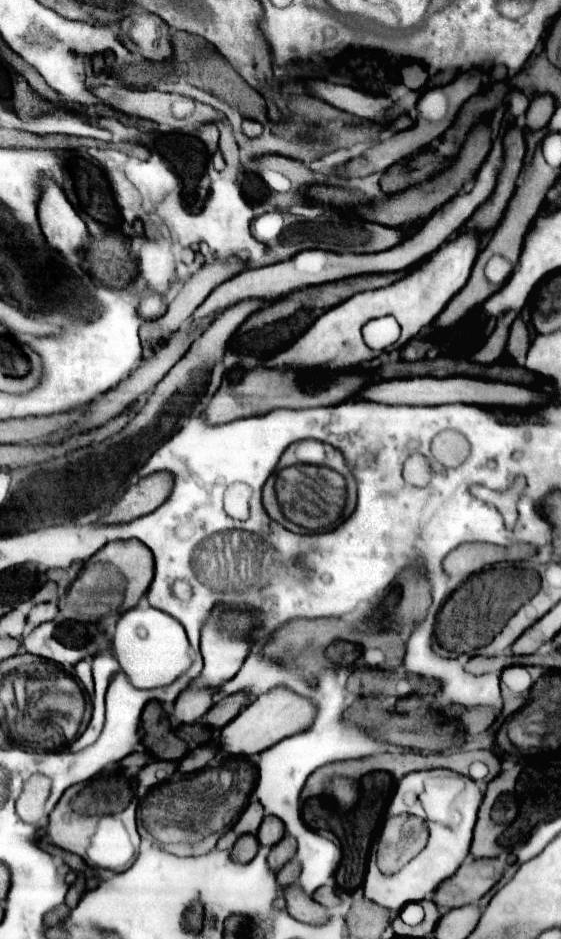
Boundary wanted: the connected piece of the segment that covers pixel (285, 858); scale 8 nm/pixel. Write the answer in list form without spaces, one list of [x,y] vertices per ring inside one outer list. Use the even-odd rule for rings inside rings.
[[[286,835],[282,841],[278,841],[270,855],[268,855],[268,863],[274,871],[278,871],[284,863],[288,863],[292,857],[296,855],[296,839],[292,839],[290,835]]]

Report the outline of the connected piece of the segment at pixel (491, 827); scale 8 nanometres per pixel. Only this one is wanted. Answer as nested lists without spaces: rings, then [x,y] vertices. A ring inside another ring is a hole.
[[[478,815],[478,823],[474,827],[474,841],[470,853],[474,857],[496,857],[500,851],[498,837],[506,831],[506,827],[492,821],[490,815]]]

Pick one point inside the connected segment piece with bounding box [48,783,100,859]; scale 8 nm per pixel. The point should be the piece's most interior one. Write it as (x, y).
(70, 830)

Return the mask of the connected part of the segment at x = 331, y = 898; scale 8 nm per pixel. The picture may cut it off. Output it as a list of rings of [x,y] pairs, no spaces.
[[[320,887],[312,897],[324,907],[334,907],[340,903],[340,897],[336,895],[336,891],[332,887]]]

